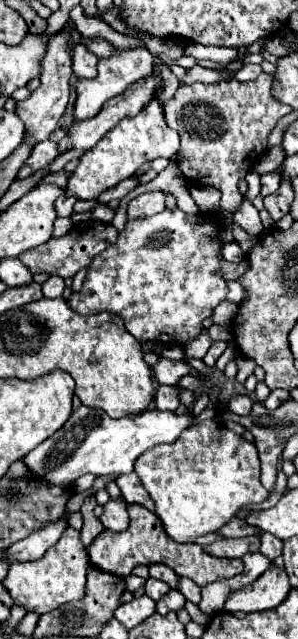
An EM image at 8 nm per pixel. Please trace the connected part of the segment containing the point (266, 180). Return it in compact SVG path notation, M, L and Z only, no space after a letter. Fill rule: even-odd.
M273 171L273 173L265 173L261 175L261 195L271 195L279 189L279 183L281 183L281 171Z

